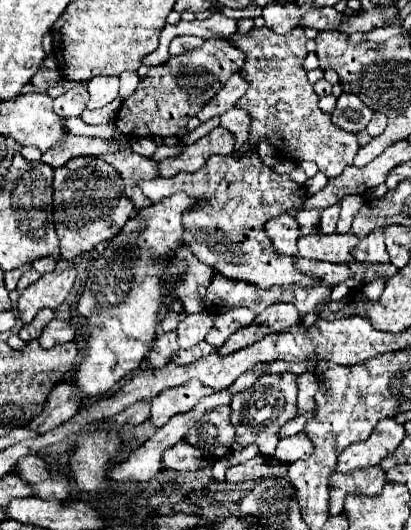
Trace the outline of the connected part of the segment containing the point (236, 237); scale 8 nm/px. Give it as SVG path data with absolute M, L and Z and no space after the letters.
M246 153L242 159L234 159L234 155L212 155L196 173L180 173L172 179L156 177L138 181L138 187L152 203L170 197L176 191L184 191L188 197L198 199L198 207L182 213L184 233L180 243L190 247L202 263L210 265L226 279L238 279L262 289L290 283L314 287L320 283L314 275L294 269L296 257L278 255L264 231L264 225L270 219L280 217L290 209L300 209L308 193L288 175L278 175L266 167L256 153Z

